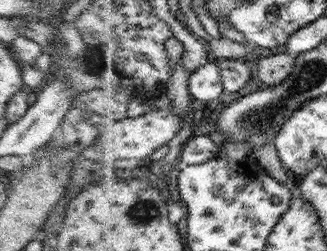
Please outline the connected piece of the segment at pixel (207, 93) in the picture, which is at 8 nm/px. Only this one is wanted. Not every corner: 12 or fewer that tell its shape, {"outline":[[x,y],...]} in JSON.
{"outline":[[219,62],[193,72],[192,95],[216,101],[224,95],[225,81]]}

